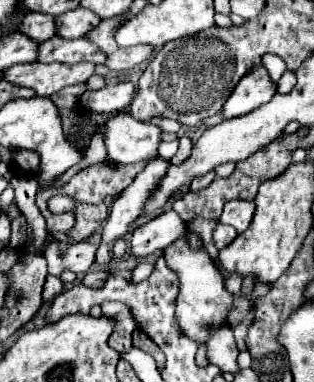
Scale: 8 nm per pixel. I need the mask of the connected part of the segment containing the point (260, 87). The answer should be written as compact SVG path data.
M262 65L254 67L254 71L242 77L238 87L232 91L230 99L224 103L222 117L232 119L238 115L246 115L252 109L260 107L262 103L268 103L274 95L276 95L276 87L274 83L270 83L268 71Z

